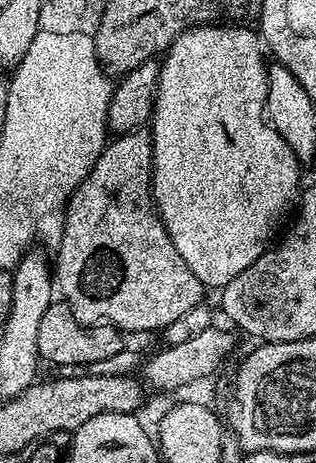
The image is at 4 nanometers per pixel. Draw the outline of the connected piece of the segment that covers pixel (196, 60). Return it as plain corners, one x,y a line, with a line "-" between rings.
219,22
217,24
203,24
193,28
186,29
181,32
174,41
171,42
170,47
166,49
164,55
160,60
160,67
158,69
158,93
154,99
154,115
148,121
148,131
150,133
150,141
152,142
152,174
150,175
150,191
154,193
154,207
158,209
158,214
162,218
162,224
168,230
168,234
172,238
172,243
179,250
180,255
187,262
188,267
192,270
193,274
199,278
200,282
205,285
207,289
221,290
226,287
228,282
232,282
232,278
236,278
236,274
244,274
244,270
248,270
248,266
252,266
252,262
256,262
256,258
260,258
265,254
267,248
271,247
272,240
269,236
273,234
278,228
278,223
286,216
286,211
295,207
296,201
300,196
300,187
298,188
298,171
300,165
296,154
292,154
292,150
288,150
288,146
284,142
284,138
279,136
275,128
270,127
267,117
264,115
266,110
266,95
268,94
268,78
266,77
266,69
268,67
267,57
264,55
263,45
260,43
259,37
254,36
246,29
246,26
231,26
226,22

